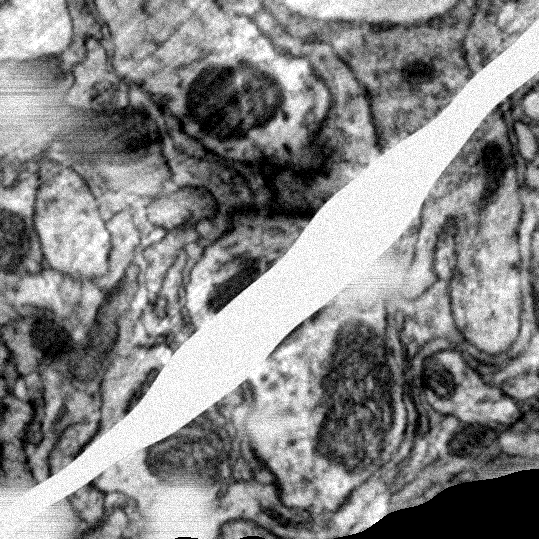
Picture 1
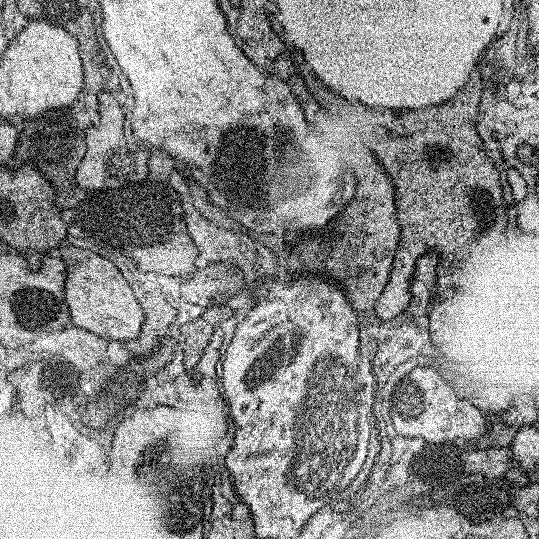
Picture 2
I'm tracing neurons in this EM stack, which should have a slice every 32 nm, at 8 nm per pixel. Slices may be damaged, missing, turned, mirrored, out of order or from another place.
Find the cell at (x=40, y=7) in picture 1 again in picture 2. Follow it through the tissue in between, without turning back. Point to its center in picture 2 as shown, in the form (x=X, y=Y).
(x=44, y=64)

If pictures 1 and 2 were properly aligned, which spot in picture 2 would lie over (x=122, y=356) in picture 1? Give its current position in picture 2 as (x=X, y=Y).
(x=143, y=415)

